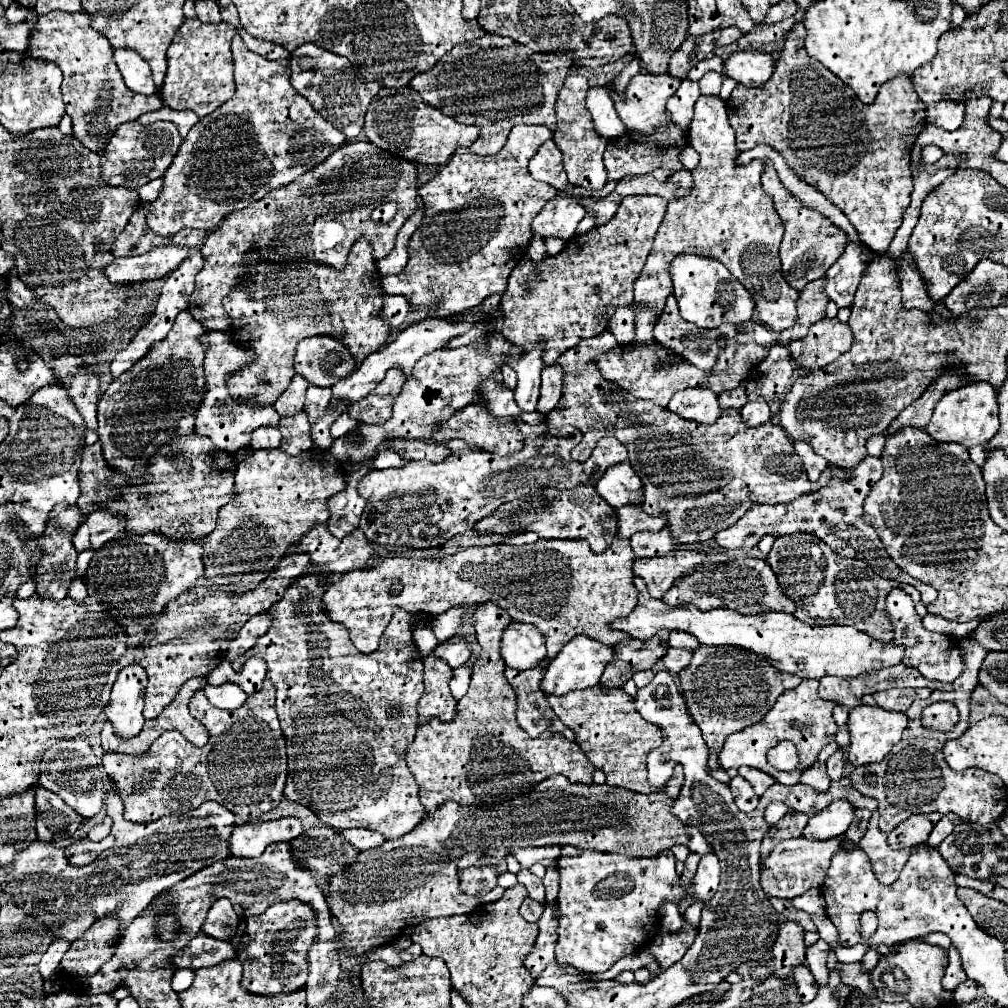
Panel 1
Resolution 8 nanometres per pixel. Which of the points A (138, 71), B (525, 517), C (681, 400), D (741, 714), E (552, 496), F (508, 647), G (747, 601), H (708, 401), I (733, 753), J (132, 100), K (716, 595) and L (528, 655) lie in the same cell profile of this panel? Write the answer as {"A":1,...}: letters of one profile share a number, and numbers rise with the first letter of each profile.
{"A":1,"B":2,"C":3,"D":4,"E":2,"F":5,"G":6,"H":3,"I":7,"J":8,"K":6,"L":5}

